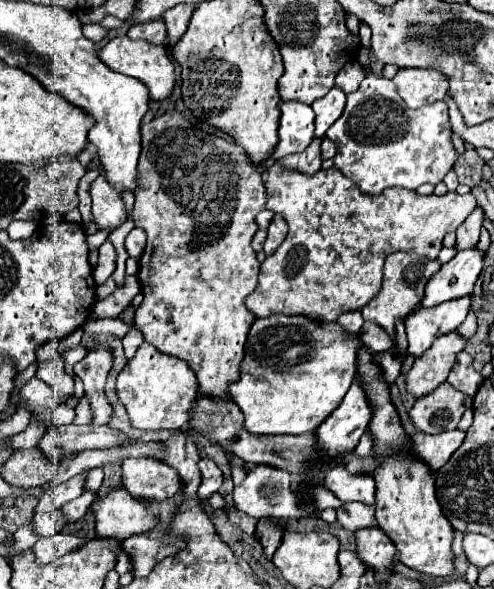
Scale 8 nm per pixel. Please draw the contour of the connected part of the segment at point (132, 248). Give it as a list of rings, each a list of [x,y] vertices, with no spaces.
[[[134,228],[128,236],[126,236],[126,250],[130,256],[140,256],[144,252],[146,246],[146,234],[141,229]]]

